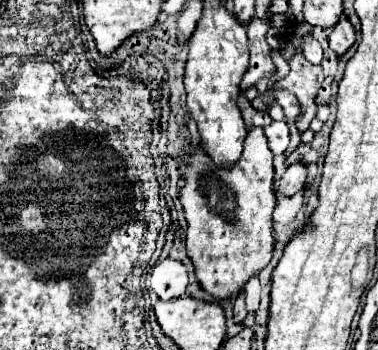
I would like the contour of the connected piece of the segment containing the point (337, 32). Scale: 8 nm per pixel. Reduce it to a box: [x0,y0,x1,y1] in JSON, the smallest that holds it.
[328,18,356,56]

